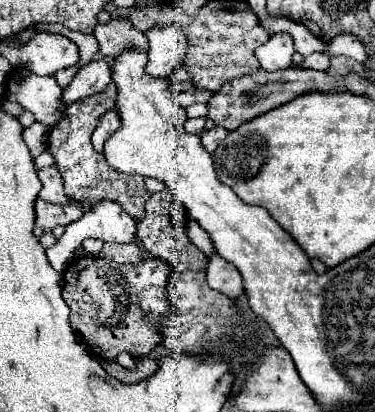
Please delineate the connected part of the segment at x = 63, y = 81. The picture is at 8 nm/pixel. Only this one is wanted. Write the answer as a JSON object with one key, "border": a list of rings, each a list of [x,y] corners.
{"border":[[[74,65],[72,69],[62,69],[62,71],[58,71],[54,77],[56,77],[56,81],[58,81],[58,85],[62,87],[62,89],[66,89],[68,87],[68,81],[78,73],[78,69],[80,69],[80,65]]]}

